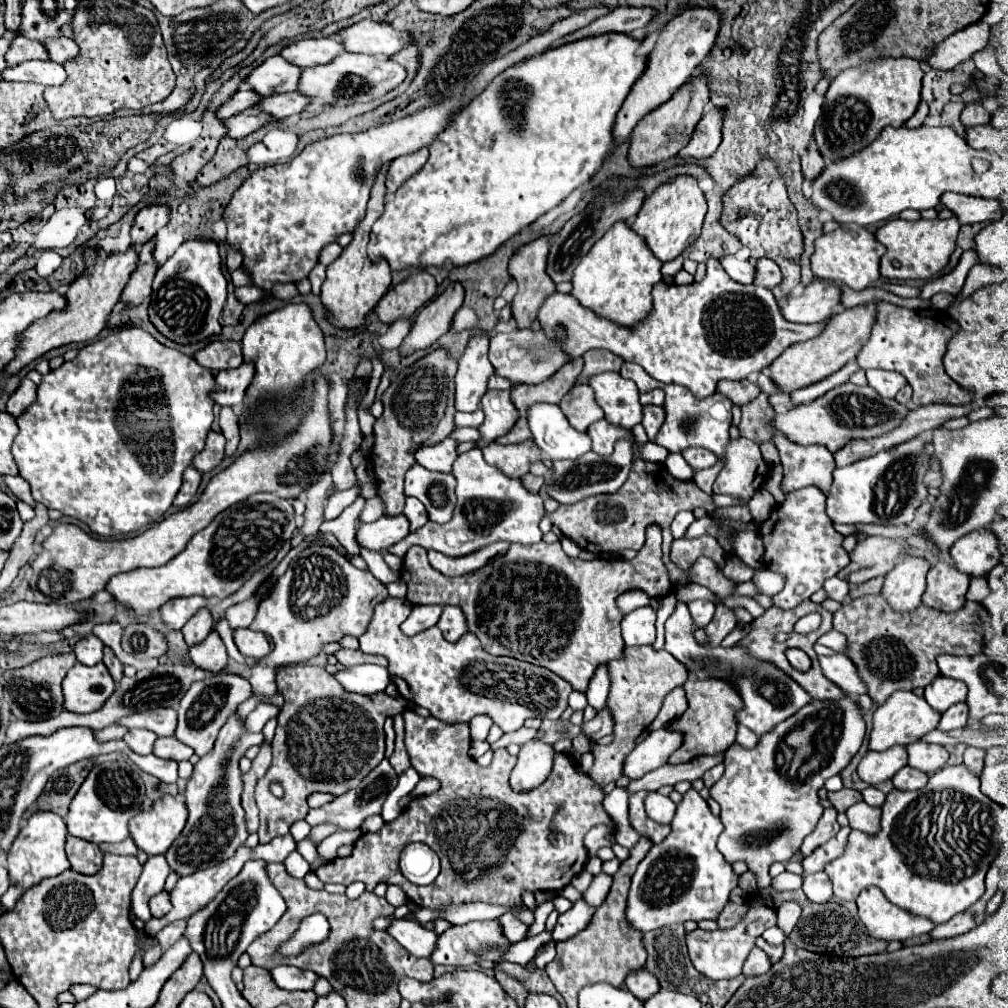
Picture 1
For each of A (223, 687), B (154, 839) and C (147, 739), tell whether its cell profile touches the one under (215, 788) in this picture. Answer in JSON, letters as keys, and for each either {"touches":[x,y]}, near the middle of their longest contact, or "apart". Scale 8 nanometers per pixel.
{"A":{"touches":[218,734]},"B":{"touches":[183,826]},"C":"apart"}

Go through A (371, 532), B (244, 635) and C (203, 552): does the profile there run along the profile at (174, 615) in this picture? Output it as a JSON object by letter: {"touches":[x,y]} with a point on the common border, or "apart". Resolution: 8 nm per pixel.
{"A":"apart","B":"apart","C":{"touches":[183,596]}}

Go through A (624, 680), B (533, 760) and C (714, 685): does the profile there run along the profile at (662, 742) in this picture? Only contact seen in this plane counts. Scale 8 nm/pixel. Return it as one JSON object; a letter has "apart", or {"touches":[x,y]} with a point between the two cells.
{"A":{"touches":[625,759]},"B":"apart","C":{"touches":[682,740]}}

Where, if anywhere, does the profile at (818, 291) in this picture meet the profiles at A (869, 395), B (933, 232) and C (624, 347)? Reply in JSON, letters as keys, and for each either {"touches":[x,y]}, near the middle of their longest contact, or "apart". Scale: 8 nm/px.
{"A":"apart","B":"apart","C":{"touches":[797,322]}}

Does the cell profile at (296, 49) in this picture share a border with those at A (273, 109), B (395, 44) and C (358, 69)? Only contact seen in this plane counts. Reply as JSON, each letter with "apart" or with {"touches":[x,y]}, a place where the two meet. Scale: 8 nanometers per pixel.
{"A":"apart","B":{"touches":[340,41]},"C":{"touches":[324,63]}}

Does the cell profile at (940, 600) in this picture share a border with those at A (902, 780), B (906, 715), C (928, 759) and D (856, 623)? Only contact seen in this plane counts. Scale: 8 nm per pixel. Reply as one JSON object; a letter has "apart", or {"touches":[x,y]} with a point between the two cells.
{"A":"apart","B":"apart","C":"apart","D":{"touches":[942,611]}}

